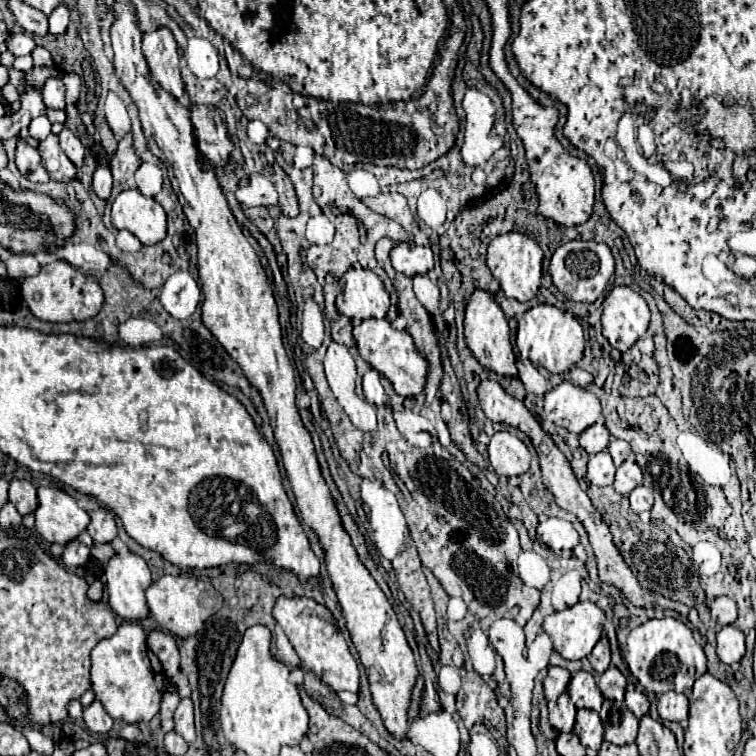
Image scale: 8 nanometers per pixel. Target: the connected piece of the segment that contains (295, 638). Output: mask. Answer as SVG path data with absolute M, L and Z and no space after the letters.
M281 596L273 608L273 618L287 634L289 642L293 644L301 666L309 672L313 672L325 686L329 686L333 692L359 692L359 668L357 660L349 652L349 646L339 632L333 614L317 604L311 598L285 598Z

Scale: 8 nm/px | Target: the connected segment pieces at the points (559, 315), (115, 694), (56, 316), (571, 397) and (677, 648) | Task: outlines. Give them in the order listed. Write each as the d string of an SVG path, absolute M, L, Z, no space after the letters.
M537 304L529 308L519 324L517 324L517 348L523 356L527 356L535 366L543 366L553 374L567 372L573 364L577 364L583 356L585 336L581 324L567 312L551 306L551 304Z
M123 620L111 638L103 638L91 650L91 682L95 698L113 720L129 724L149 722L165 694L165 674L159 658L147 646L147 632L135 620Z
M53 260L49 264L43 264L37 276L29 276L21 282L21 294L33 316L45 322L81 322L97 316L103 306L103 290L97 280L73 268L65 260Z
M561 382L545 394L545 412L557 426L579 436L601 418L601 404L593 392Z
M653 618L631 630L627 638L625 662L639 684L653 694L663 694L667 690L685 692L693 688L701 674L707 672L707 658L701 644L693 638L693 632L677 618Z

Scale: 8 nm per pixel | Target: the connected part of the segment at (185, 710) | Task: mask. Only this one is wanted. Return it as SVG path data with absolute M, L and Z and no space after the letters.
M183 698L175 710L175 732L181 734L187 742L195 740L195 726L193 726L193 702L191 698Z

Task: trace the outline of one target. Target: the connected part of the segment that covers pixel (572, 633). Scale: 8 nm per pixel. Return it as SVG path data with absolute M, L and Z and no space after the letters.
M577 602L575 606L553 612L545 618L543 628L551 636L555 650L567 660L581 660L591 654L603 632L605 614L593 602Z

